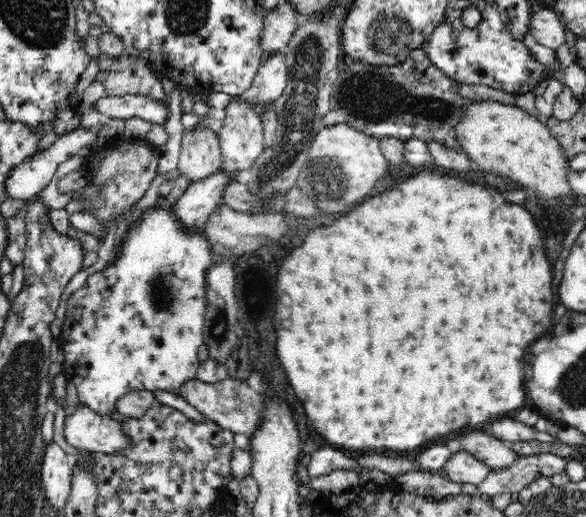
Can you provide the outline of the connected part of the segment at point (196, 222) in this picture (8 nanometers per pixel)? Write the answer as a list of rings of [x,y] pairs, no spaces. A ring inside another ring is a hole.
[[[222,169],[207,179],[190,183],[175,204],[177,217],[188,230],[203,229],[208,217],[223,203],[227,188],[239,176]]]

